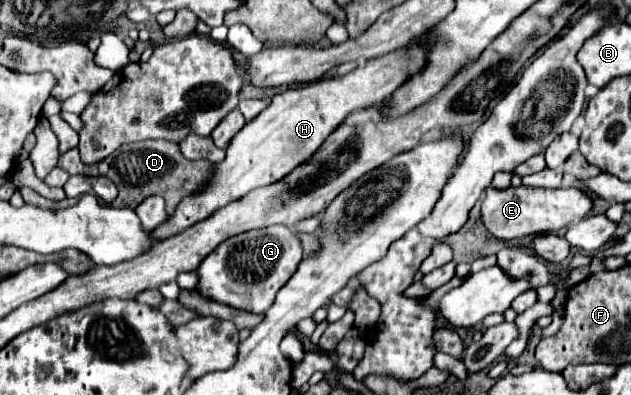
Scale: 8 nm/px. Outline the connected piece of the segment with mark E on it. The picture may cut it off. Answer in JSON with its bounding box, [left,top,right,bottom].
[480,186,592,242]

